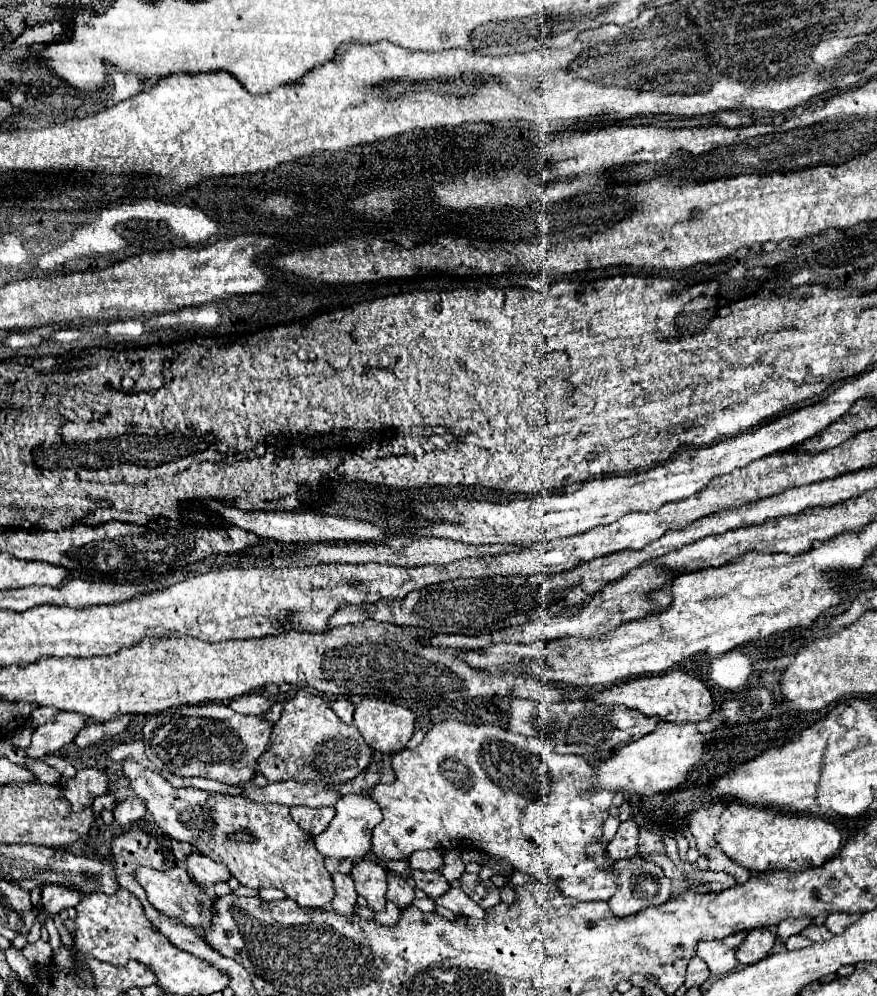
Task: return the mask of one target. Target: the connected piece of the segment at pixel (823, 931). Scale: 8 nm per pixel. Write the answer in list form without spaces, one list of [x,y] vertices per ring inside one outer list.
[[[811,925],[802,930],[799,934],[813,942],[827,941],[833,936],[833,934],[824,925]]]

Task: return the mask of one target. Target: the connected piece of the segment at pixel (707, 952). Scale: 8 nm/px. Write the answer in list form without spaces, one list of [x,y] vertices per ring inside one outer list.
[[[720,940],[700,942],[696,954],[708,964],[710,972],[716,974],[716,976],[726,976],[726,974],[730,974],[738,966],[734,950],[724,946]]]

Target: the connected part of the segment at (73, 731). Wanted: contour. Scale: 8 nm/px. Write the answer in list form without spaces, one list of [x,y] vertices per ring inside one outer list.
[[[60,712],[60,716],[44,726],[34,730],[32,742],[26,748],[26,756],[36,760],[60,750],[64,744],[70,744],[80,728],[86,724],[86,718],[76,712]]]

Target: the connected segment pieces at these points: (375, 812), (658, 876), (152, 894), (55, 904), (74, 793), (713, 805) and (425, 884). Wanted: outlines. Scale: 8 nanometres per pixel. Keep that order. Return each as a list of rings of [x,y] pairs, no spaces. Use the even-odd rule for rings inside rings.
[[[354,794],[354,796],[344,796],[336,802],[336,818],[330,822],[330,826],[314,836],[316,848],[322,856],[334,858],[334,860],[356,860],[368,854],[370,850],[370,832],[376,824],[380,824],[382,812],[376,802],[372,802],[368,796]]]
[[[640,858],[640,860],[620,860],[614,862],[610,866],[610,872],[614,872],[614,880],[616,880],[616,892],[614,896],[608,900],[610,910],[616,916],[630,916],[640,912],[642,908],[654,906],[654,904],[662,904],[670,898],[670,878],[664,876],[662,868],[656,866],[654,862]]]
[[[174,866],[172,870],[160,872],[160,870],[152,870],[152,868],[138,868],[136,872],[136,880],[140,882],[140,886],[146,890],[150,904],[154,904],[156,910],[160,910],[164,916],[178,920],[184,926],[192,926],[192,928],[208,928],[212,924],[214,918],[214,900],[208,898],[202,890],[200,884],[196,884],[188,872],[184,868]]]
[[[62,884],[42,886],[42,906],[50,914],[58,914],[60,910],[74,908],[80,900],[82,900],[82,894],[74,892],[74,888],[62,888]]]
[[[82,768],[78,774],[70,780],[66,780],[62,792],[64,798],[70,802],[72,812],[80,812],[84,808],[90,808],[96,796],[102,796],[106,792],[106,774],[96,768]]]
[[[714,800],[714,802],[702,804],[698,810],[690,814],[688,828],[692,836],[696,836],[696,846],[698,846],[700,856],[708,856],[708,852],[716,846],[714,836],[716,836],[716,830],[720,828],[718,818],[722,810],[724,810],[724,802]]]
[[[414,870],[412,872],[412,880],[416,884],[416,888],[424,890],[432,900],[440,898],[442,894],[448,892],[450,884],[446,882],[446,878],[438,872],[438,870],[430,870],[430,872],[422,872],[422,870]]]

